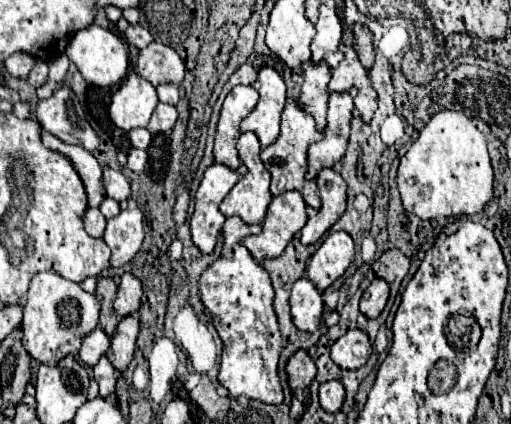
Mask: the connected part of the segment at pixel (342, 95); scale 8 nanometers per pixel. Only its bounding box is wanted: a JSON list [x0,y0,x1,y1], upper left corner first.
[307,92,353,180]

